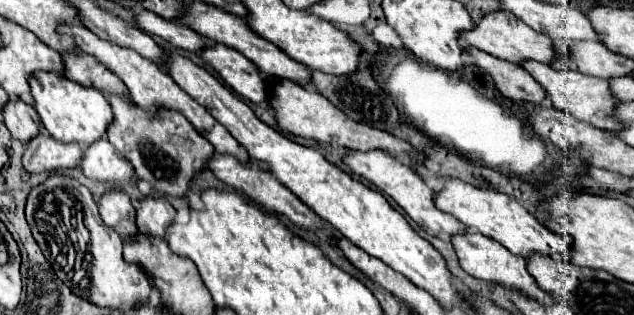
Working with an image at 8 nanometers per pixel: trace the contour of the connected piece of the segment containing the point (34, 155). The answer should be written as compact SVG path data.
M40 133L28 143L28 149L22 157L24 169L28 173L56 173L80 167L84 151L80 145L60 145L48 133Z

